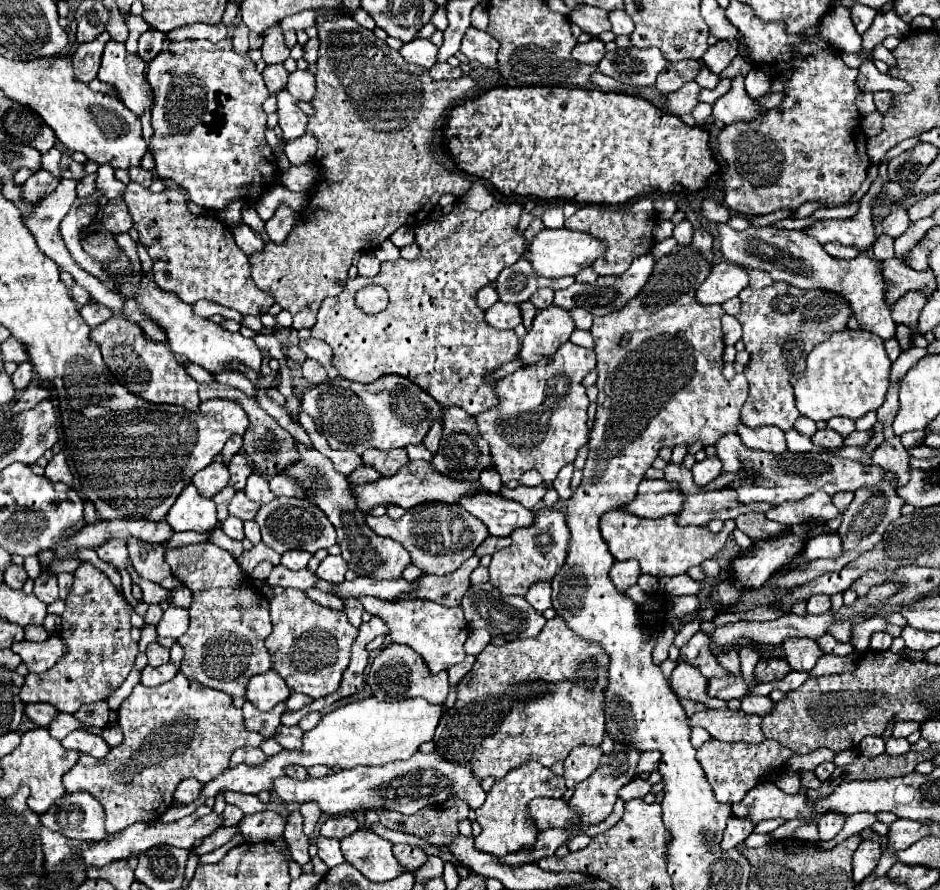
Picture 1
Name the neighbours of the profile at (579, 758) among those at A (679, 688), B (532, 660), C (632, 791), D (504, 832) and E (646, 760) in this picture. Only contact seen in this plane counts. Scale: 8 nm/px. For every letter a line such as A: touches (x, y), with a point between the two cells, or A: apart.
A: apart
B: touches (577, 746)
C: apart
D: touches (564, 781)
E: apart

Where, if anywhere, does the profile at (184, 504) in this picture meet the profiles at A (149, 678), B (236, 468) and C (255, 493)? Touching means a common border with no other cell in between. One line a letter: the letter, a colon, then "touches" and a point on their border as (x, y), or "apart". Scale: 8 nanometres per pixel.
A: apart
B: apart
C: apart

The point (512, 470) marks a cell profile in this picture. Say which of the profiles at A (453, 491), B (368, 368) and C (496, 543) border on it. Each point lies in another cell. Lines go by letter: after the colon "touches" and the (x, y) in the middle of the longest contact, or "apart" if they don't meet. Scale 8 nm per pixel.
A: apart
B: touches (495, 405)
C: apart

